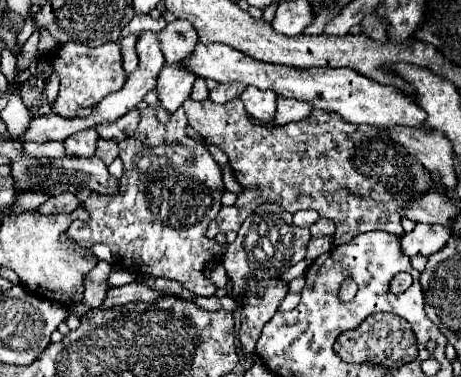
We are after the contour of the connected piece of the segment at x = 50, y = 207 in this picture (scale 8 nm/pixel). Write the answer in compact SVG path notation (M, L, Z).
M69 193L69 195L59 195L59 197L51 197L47 203L43 203L37 211L43 215L51 215L51 213L73 213L79 207L79 199L77 193Z

